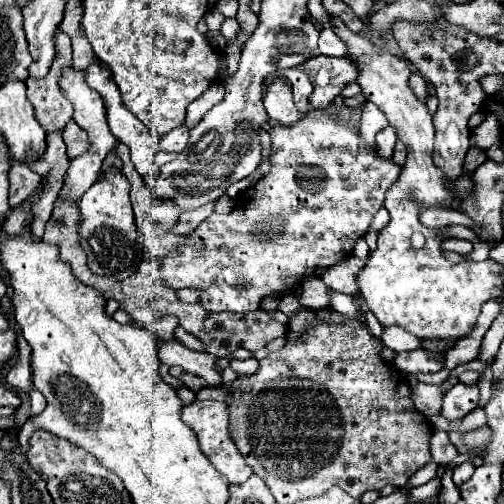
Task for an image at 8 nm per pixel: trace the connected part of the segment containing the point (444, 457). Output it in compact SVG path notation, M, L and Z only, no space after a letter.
M434 432L434 436L430 438L430 442L432 442L432 446L434 446L434 448L430 448L434 462L438 462L438 464L442 464L442 466L450 466L452 460L458 456L458 452L456 452L456 448L450 444L446 432Z

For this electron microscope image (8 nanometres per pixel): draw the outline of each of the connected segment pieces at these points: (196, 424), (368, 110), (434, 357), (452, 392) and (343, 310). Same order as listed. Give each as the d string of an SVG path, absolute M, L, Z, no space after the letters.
M196 400L194 404L184 406L182 420L198 434L200 448L210 458L210 462L214 466L218 466L218 470L228 478L230 484L242 484L242 482L246 482L250 478L252 468L246 464L244 456L240 454L240 450L236 448L236 444L234 444L234 440L230 436L230 430L228 430L228 412L226 412L226 404L224 402Z
M366 102L364 108L362 108L362 122L360 122L360 136L364 140L364 144L372 150L374 148L374 136L388 126L388 120L386 116L382 116L382 110L372 104L372 102Z
M424 348L412 350L412 352L400 352L394 358L394 366L408 372L408 374L416 374L416 372L440 372L444 368L444 354L442 352L430 352Z
M458 382L456 386L452 386L446 396L444 396L444 406L442 406L442 416L448 420L458 420L462 416L466 416L468 412L472 412L478 404L480 398L480 390L478 384L466 386L462 382Z
M332 292L330 302L332 302L332 308L334 308L336 312L340 312L340 314L344 314L344 316L348 316L348 318L360 318L360 314L362 314L362 312L358 310L356 302L352 300L352 296L346 296L346 294L340 294L340 292Z

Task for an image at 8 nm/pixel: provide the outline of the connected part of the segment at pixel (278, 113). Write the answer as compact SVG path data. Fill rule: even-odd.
M282 78L274 80L268 86L268 92L264 96L264 108L268 116L280 126L294 126L300 120L300 112L296 110L292 100L292 88Z

